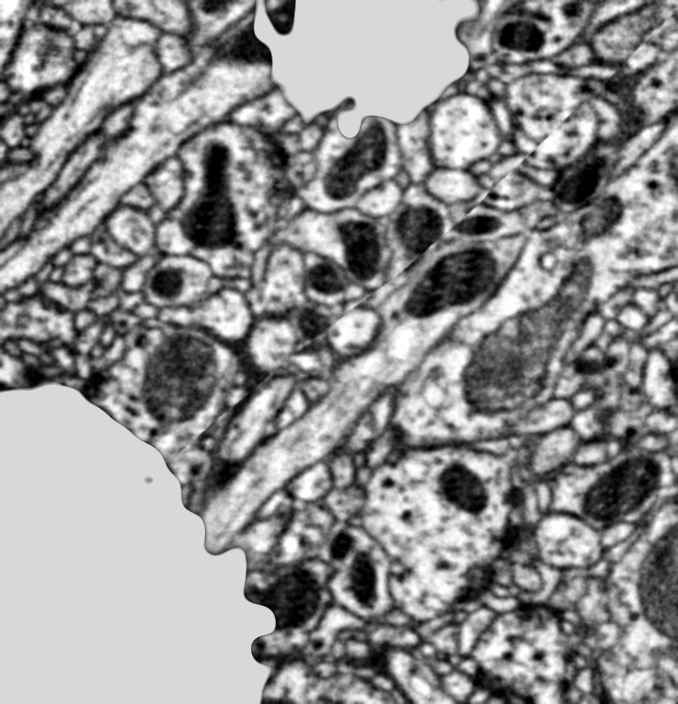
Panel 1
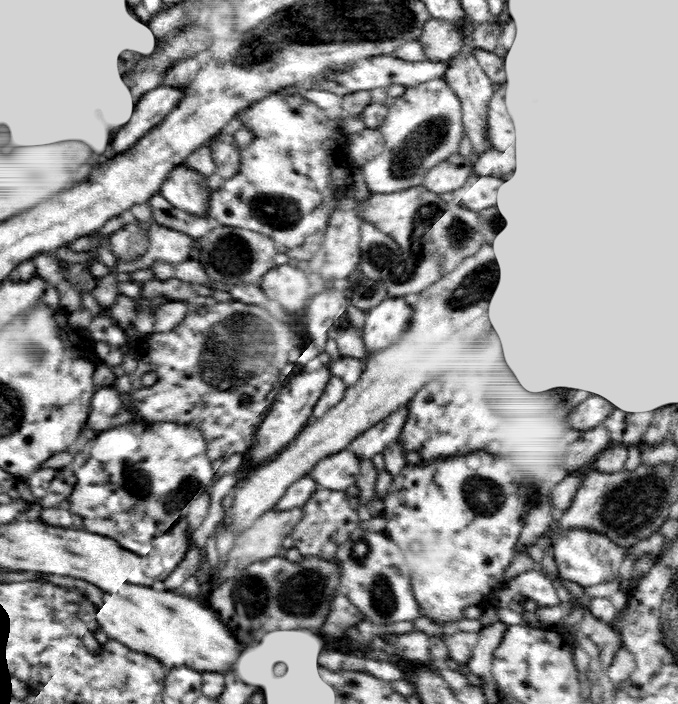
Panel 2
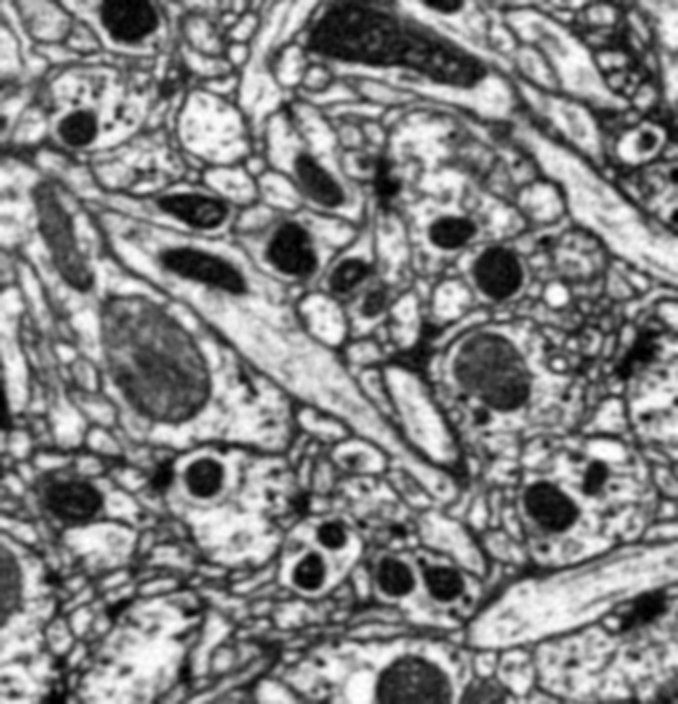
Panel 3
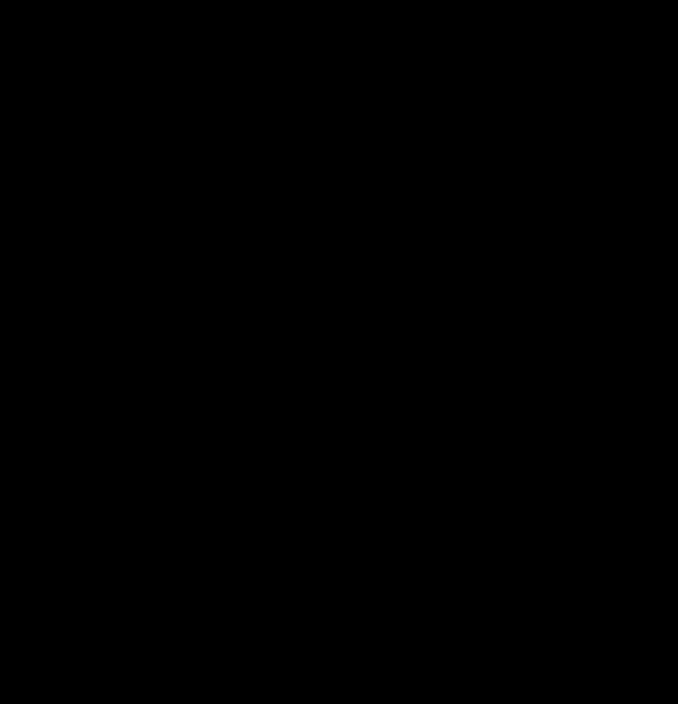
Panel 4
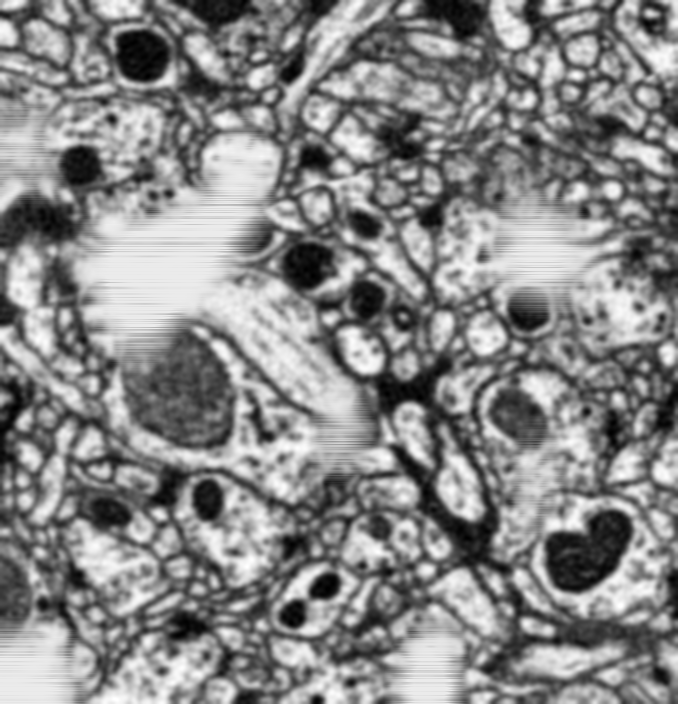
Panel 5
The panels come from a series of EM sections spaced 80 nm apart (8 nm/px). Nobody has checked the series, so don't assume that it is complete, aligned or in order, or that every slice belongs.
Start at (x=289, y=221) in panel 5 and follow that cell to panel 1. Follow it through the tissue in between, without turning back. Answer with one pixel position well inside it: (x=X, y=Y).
(x=450, y=186)

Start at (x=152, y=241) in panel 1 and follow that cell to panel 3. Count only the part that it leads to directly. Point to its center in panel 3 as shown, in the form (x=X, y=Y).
(x=540, y=201)

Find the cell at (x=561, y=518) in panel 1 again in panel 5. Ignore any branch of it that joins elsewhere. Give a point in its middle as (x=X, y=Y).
(x=128, y=577)

